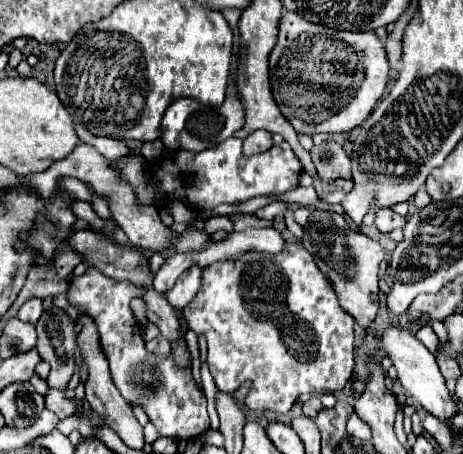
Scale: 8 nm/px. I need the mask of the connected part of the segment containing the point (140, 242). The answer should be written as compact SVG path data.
M80 142L80 146L76 146L76 150L72 150L72 154L68 154L68 158L62 158L60 162L54 162L46 172L42 174L30 174L26 176L26 182L30 182L32 186L36 186L40 190L40 194L44 198L49 198L53 194L58 176L74 176L78 180L82 180L84 184L88 184L96 194L100 194L100 198L110 198L110 206L112 206L112 220L116 220L116 224L126 232L126 236L130 238L130 242L136 248L142 250L154 250L154 252L162 252L164 256L168 254L168 246L174 244L176 252L192 252L192 250L200 250L206 246L206 242L210 240L206 232L186 232L184 236L176 238L162 222L158 216L158 210L154 206L144 206L144 202L136 202L136 192L118 178L116 172L116 164L108 158L104 158L94 146Z

